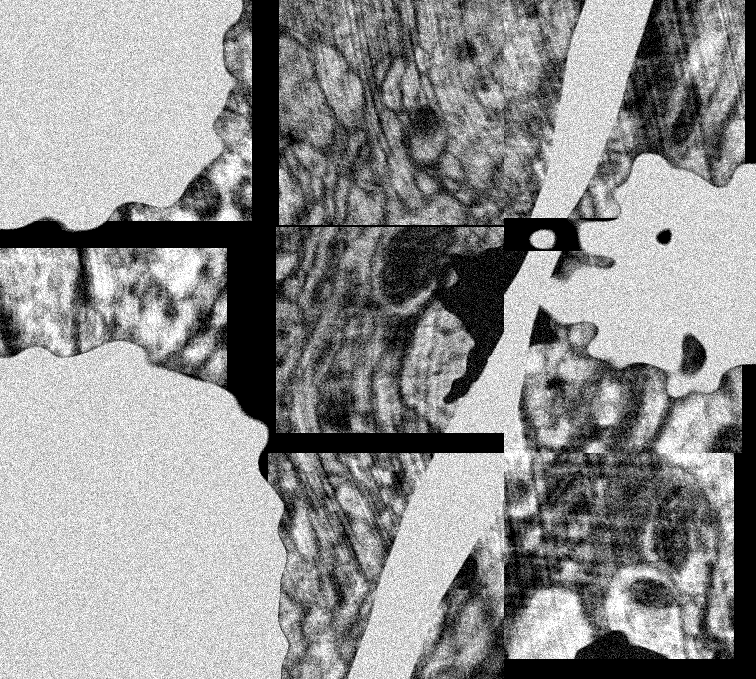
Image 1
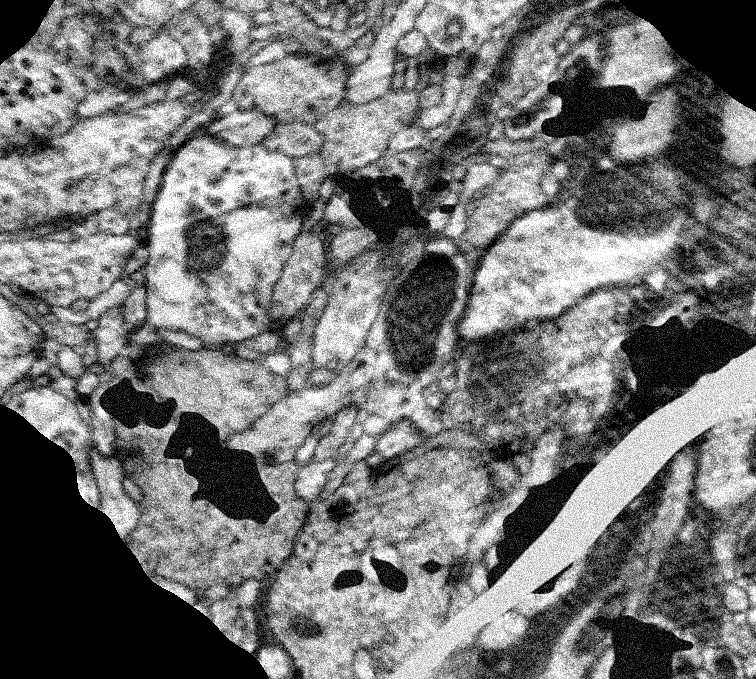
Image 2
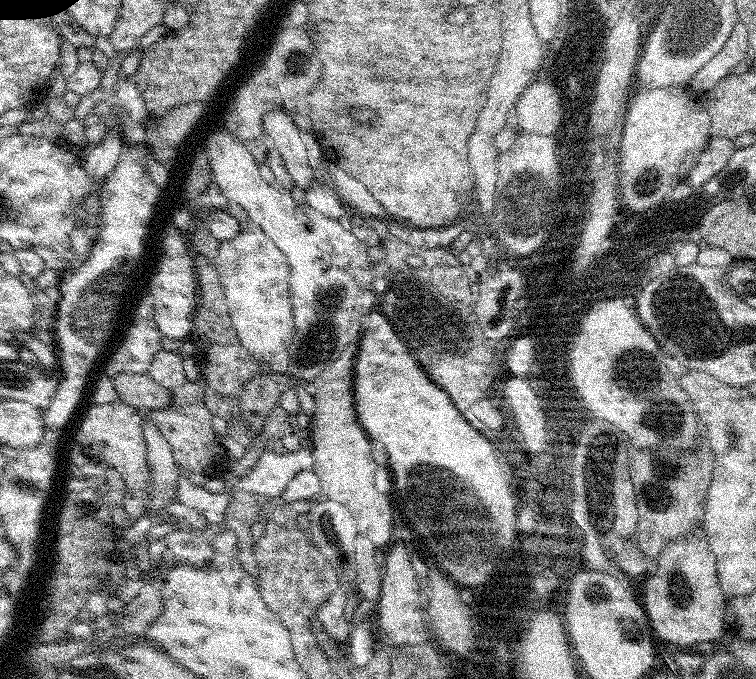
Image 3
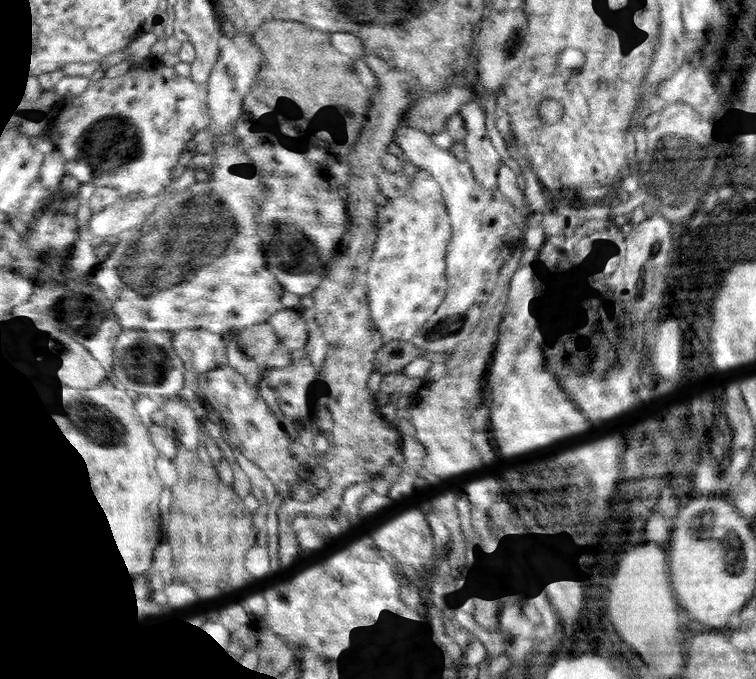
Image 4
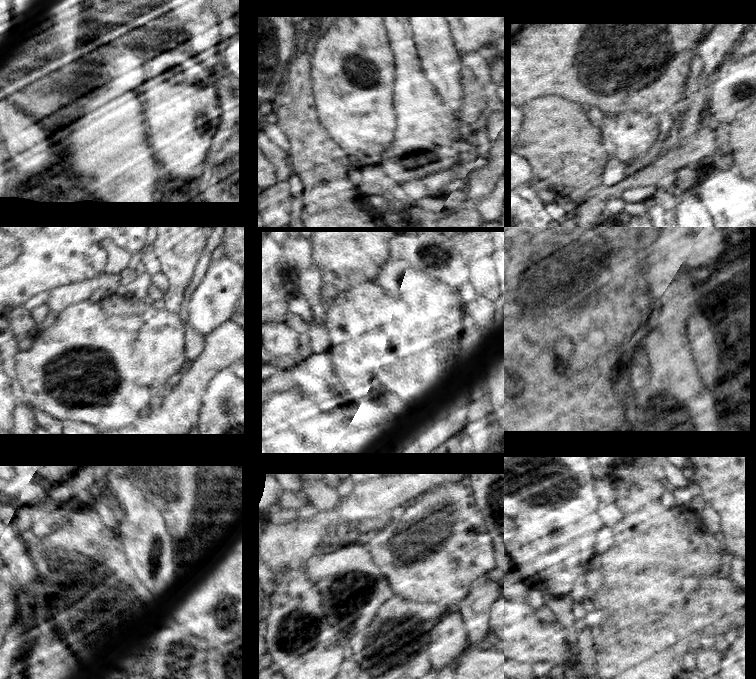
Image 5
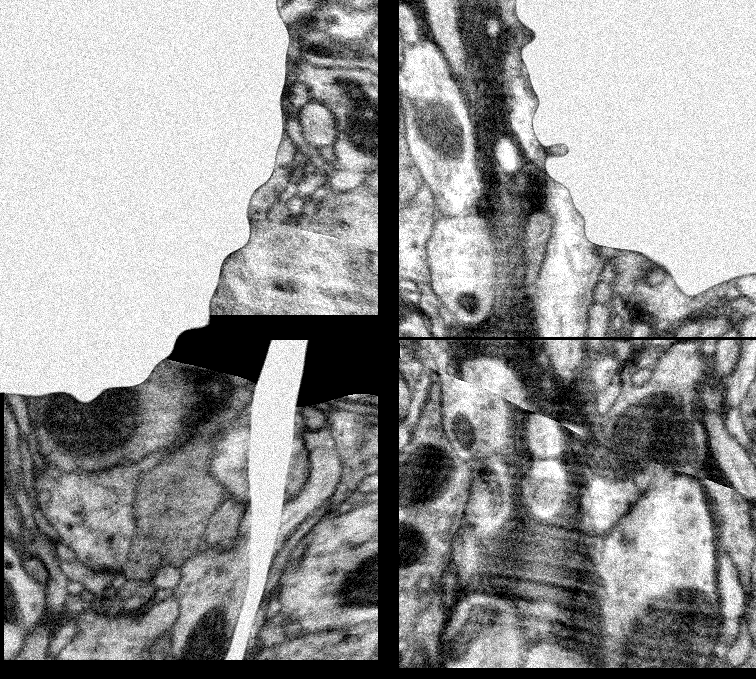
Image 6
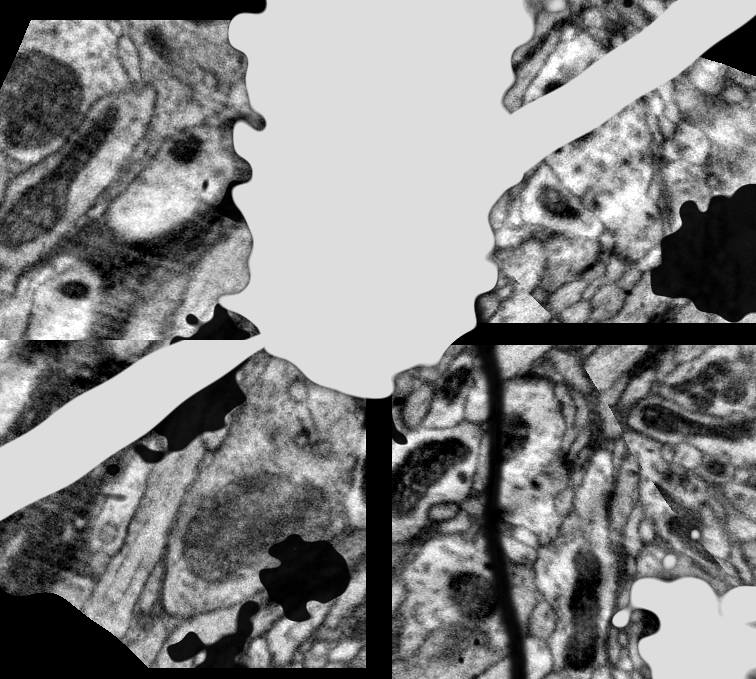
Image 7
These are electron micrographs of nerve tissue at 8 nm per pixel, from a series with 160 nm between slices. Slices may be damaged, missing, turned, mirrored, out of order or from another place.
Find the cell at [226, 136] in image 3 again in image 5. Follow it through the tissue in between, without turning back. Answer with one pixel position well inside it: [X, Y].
[429, 140]

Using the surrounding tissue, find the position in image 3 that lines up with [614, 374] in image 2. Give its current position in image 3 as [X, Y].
[494, 339]

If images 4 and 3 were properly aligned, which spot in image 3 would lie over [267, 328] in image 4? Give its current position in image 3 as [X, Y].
[152, 371]

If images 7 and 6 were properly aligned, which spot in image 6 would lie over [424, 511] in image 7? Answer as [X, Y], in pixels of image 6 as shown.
[15, 558]

